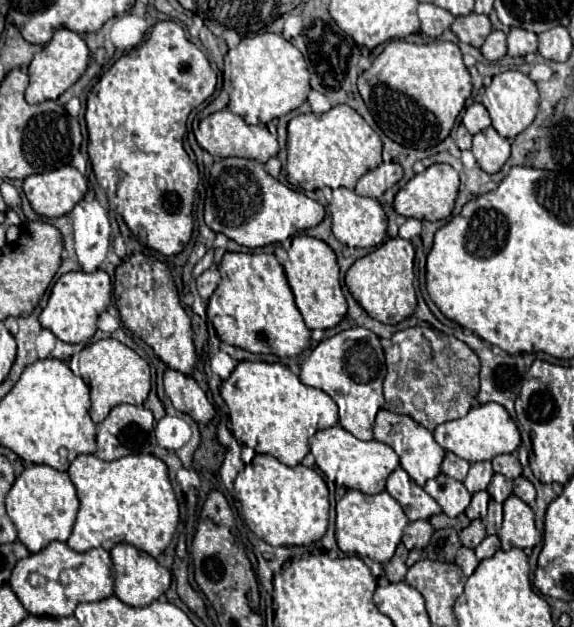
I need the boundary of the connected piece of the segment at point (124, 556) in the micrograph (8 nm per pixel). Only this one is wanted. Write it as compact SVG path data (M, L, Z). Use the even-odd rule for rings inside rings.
M117 544L111 550L111 560L115 568L115 596L119 596L119 600L123 600L125 604L147 606L169 590L171 584L169 570L159 566L157 560L147 552L141 552L131 544Z

